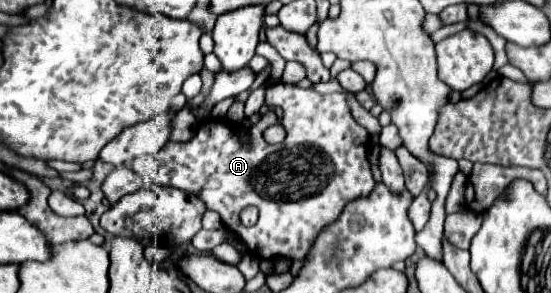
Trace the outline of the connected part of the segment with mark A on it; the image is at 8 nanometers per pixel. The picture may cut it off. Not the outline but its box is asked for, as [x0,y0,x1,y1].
[124,82,376,260]

